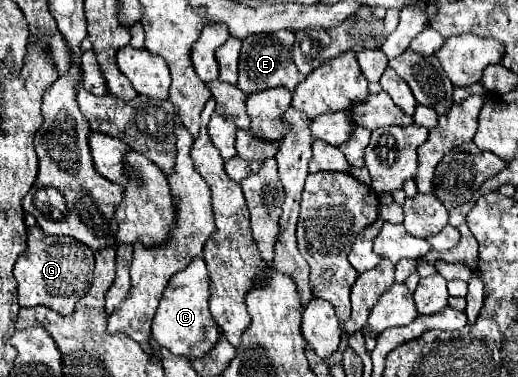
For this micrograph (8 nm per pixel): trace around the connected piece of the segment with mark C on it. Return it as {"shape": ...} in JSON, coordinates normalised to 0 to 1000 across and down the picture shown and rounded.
{"shape":[[[388,682],[330,735],[295,846],[295,899],[307,910],[307,920],[319,920],[330,936],[369,958],[400,942],[411,926],[411,915],[423,905],[423,873],[403,830],[403,782],[403,724]]]}

